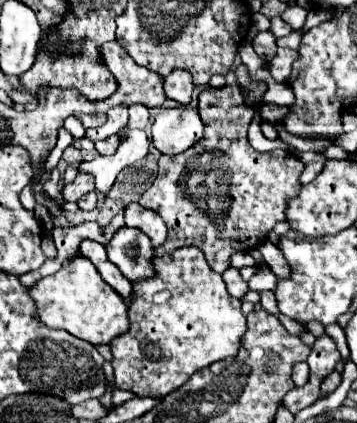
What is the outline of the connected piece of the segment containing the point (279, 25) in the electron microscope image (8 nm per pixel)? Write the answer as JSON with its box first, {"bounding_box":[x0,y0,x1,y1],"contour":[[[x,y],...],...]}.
{"bounding_box":[270,17,292,37],"contour":[[[274,17],[274,19],[272,19],[272,27],[270,27],[270,31],[272,31],[276,37],[284,37],[284,35],[288,35],[288,33],[292,31],[292,27],[290,27],[284,19]]]}

